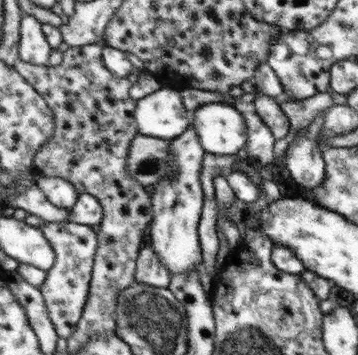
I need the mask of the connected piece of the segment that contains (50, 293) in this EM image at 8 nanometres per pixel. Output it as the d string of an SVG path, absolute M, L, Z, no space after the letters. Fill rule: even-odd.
M68 221L45 222L42 230L53 243L58 259L57 265L48 272L48 277L40 289L44 293L52 322L58 330L59 337L70 339L79 329L90 298L100 236L91 225Z

